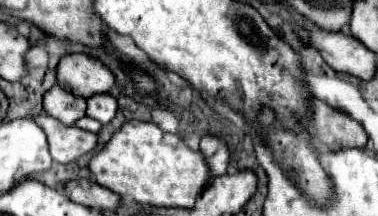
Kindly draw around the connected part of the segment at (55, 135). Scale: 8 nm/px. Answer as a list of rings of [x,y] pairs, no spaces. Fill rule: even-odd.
[[[36,115],[32,119],[46,133],[48,145],[50,145],[50,155],[58,163],[72,163],[96,147],[96,141],[98,141],[96,133],[88,133],[74,125],[70,125],[70,127],[62,125],[60,121],[56,121],[50,115]]]

